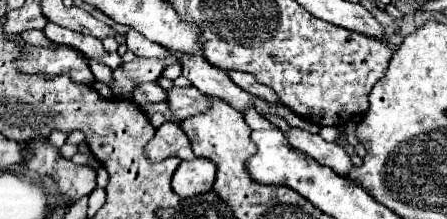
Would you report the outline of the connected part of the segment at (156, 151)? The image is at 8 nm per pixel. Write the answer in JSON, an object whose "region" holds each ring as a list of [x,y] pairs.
{"region":[[[165,121],[157,129],[153,141],[149,141],[147,153],[149,153],[151,161],[161,161],[171,155],[179,157],[179,159],[189,159],[189,161],[195,159],[189,139],[185,137],[185,131],[175,121]]]}

